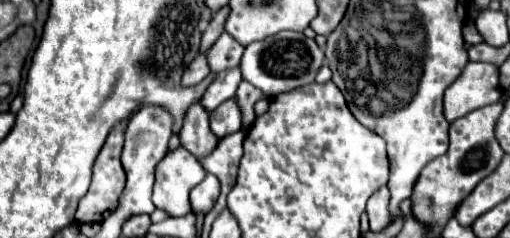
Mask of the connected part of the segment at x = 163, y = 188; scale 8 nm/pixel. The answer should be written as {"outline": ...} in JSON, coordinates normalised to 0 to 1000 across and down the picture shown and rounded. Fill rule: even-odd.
{"outline":[[[349,618],[306,702],[306,769],[298,845],[306,878],[329,895],[329,912],[357,912],[376,895],[373,861],[373,794],[400,752],[404,718],[388,685],[388,668],[365,626]]]}

